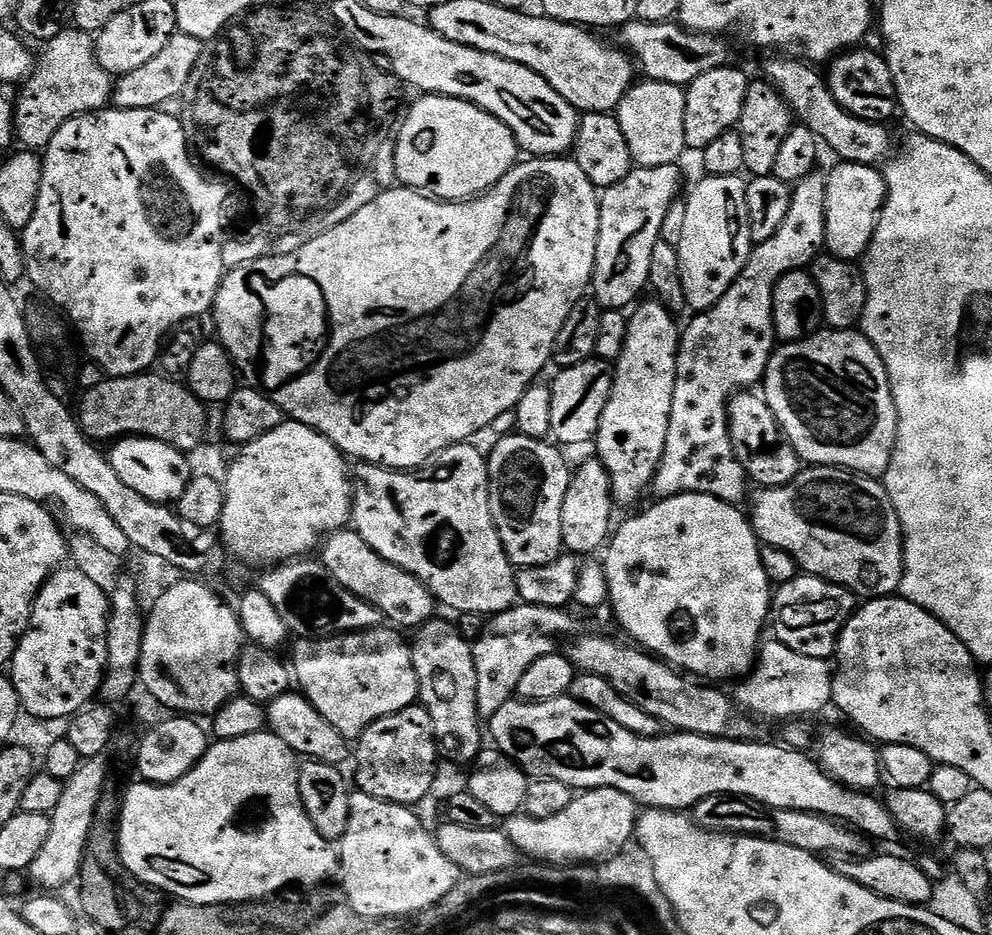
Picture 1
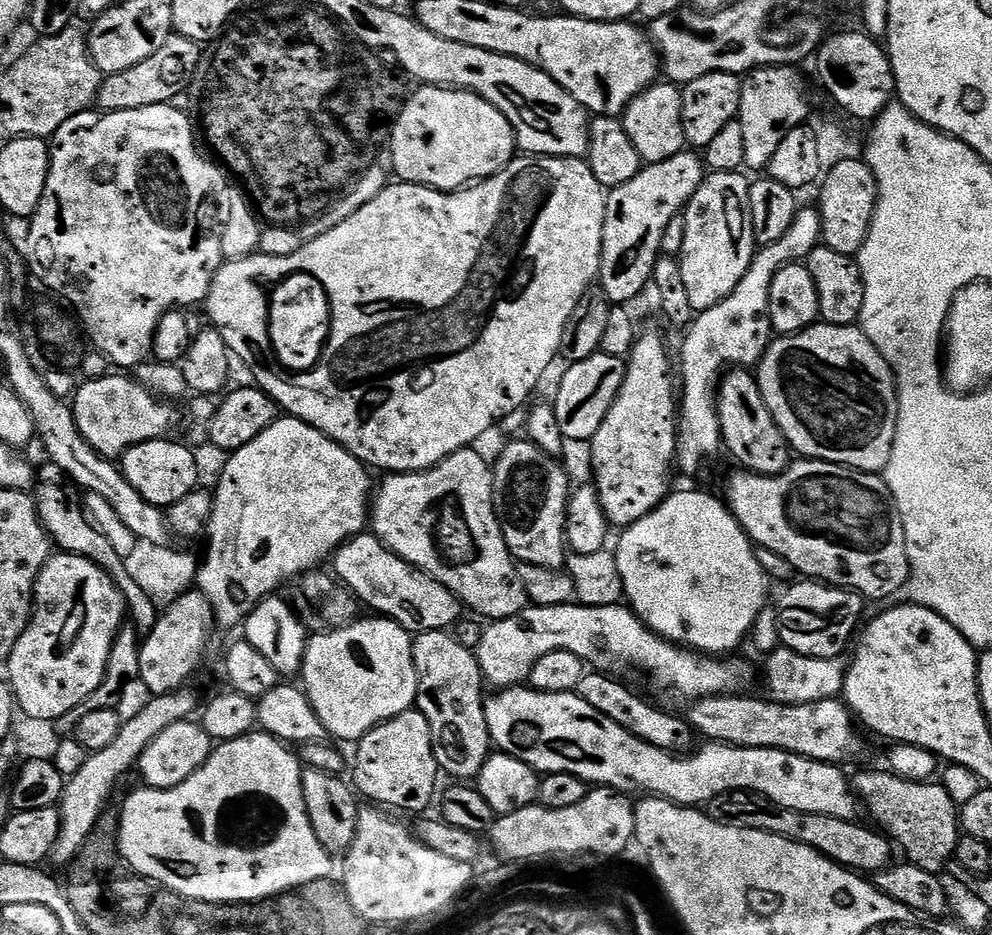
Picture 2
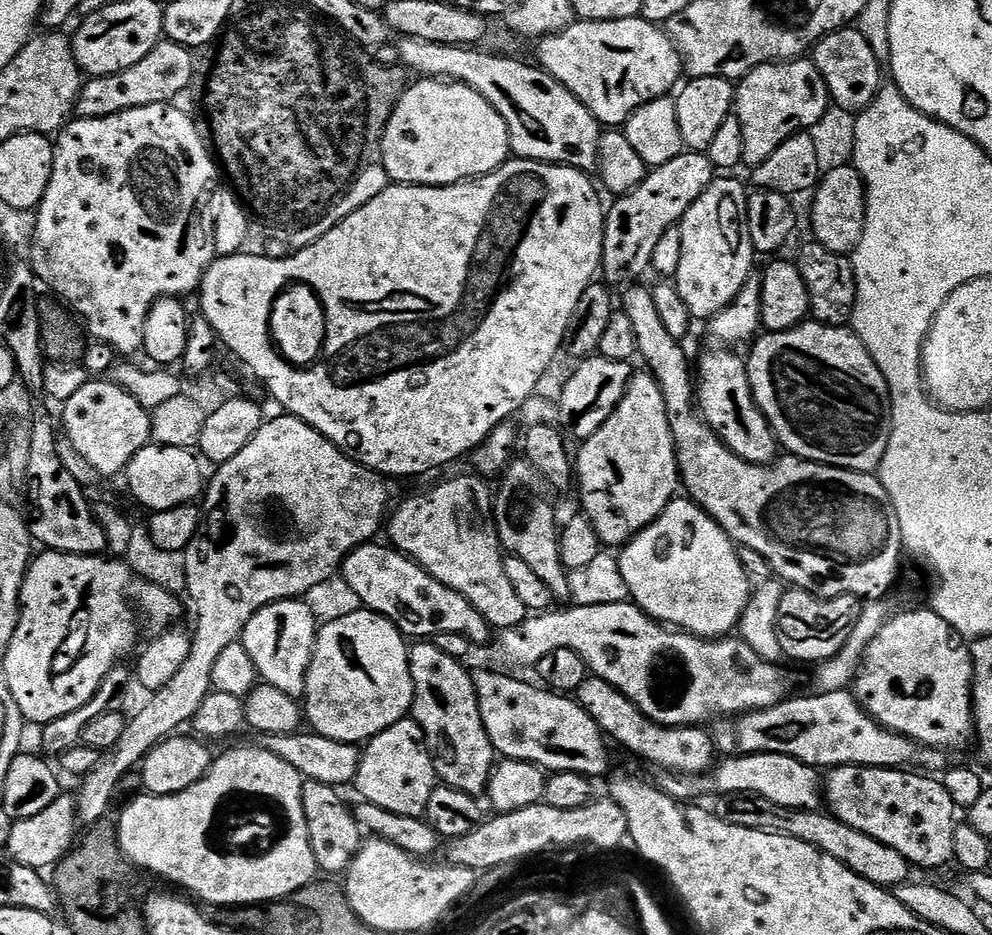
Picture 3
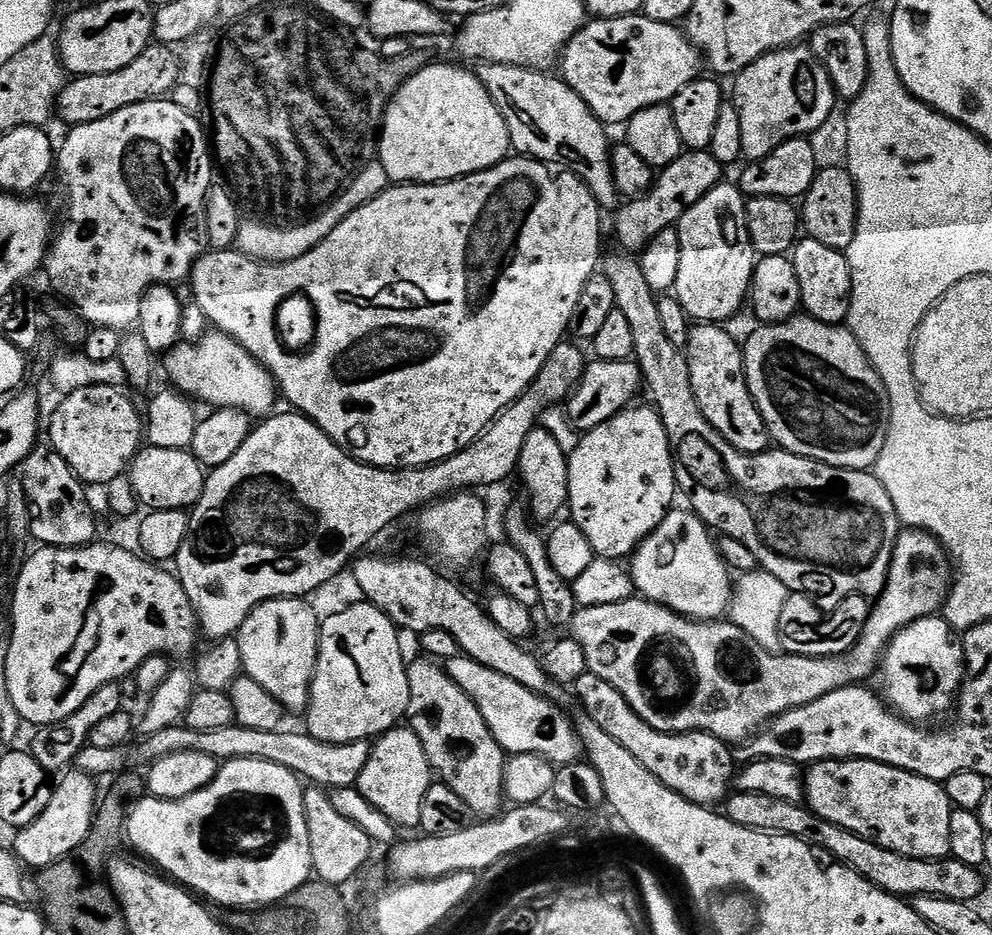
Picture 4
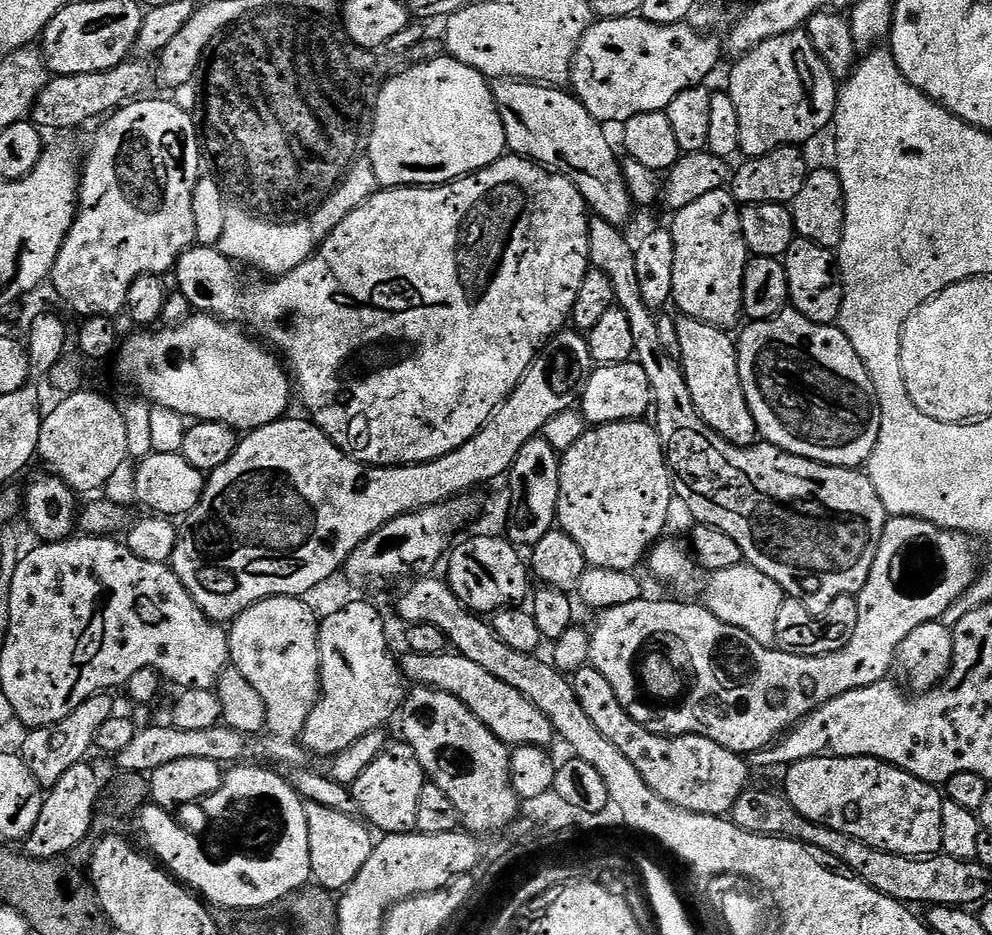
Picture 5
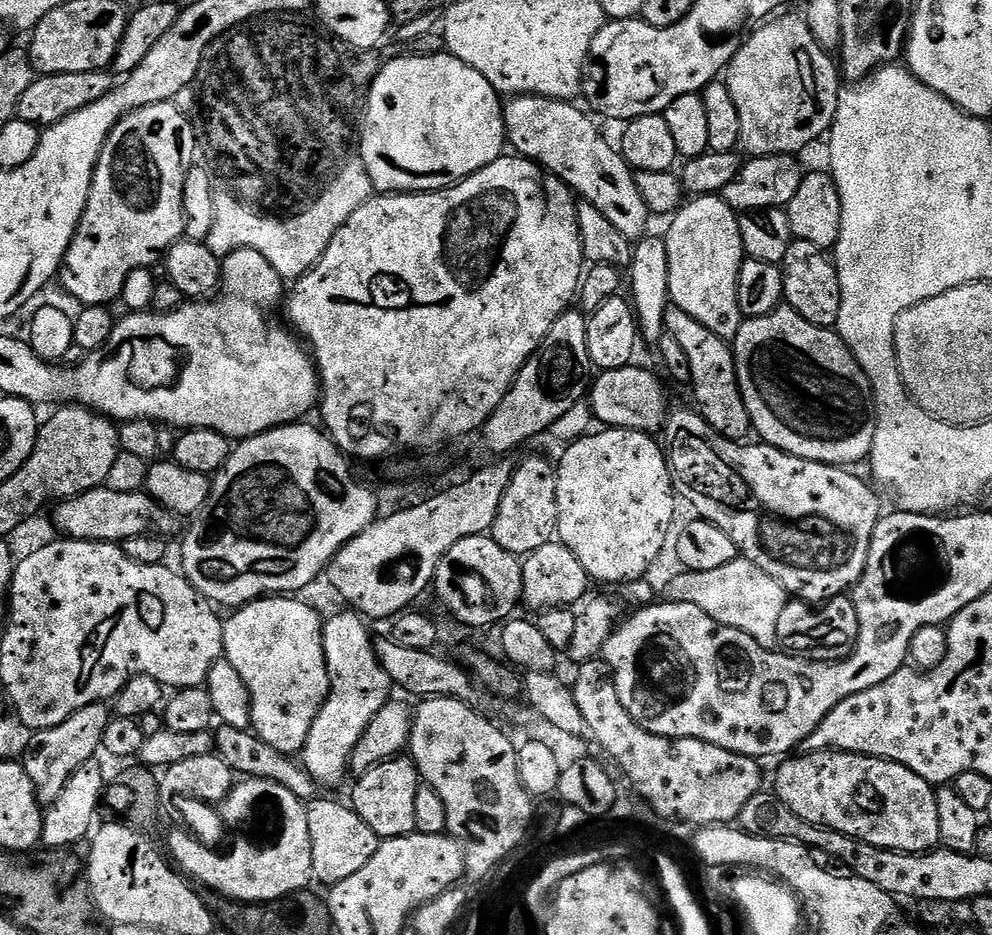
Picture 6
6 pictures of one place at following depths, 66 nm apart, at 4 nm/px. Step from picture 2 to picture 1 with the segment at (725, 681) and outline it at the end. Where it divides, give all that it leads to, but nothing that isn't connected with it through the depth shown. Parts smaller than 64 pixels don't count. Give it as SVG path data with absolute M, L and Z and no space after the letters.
M517 603L516 607L500 612L485 623L482 634L472 644L474 670L478 674L478 710L481 717L491 718L502 710L507 700L516 696L522 674L538 662L538 658L557 651L556 639L567 637L572 628L569 613L563 608L547 608L533 604Z

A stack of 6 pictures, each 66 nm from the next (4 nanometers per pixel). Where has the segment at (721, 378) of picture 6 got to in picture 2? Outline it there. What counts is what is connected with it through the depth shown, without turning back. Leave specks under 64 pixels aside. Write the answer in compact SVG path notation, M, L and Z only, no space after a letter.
M748 370L729 371L719 381L714 399L716 423L720 426L723 447L740 463L737 465L758 476L776 476L779 472L785 472L790 463L788 439L760 397L755 375Z

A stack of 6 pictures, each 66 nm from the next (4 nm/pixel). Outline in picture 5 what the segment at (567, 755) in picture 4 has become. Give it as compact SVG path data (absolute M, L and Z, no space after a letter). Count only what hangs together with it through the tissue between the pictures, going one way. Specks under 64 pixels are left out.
M452 650L433 656L408 652L405 657L402 660L402 672L413 685L434 688L437 692L458 697L502 743L509 746L529 744L535 748L548 748L551 740L554 740L550 718L546 718L546 714L542 714L542 710L534 706L534 702L514 690L514 686L506 686L502 678L494 678L494 674L478 666L478 662L470 662L470 658Z

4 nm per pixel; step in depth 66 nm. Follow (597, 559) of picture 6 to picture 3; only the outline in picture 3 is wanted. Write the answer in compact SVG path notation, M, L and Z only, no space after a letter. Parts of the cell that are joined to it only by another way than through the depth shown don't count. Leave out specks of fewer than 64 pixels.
M644 370L642 374L633 375L632 380L628 383L626 394L622 398L622 402L618 402L618 406L614 410L614 414L610 414L610 418L606 418L606 422L602 422L600 429L591 436L590 439L583 441L579 445L580 453L575 453L574 456L574 480L578 485L580 484L580 504L582 507L583 515L587 516L589 524L596 532L601 545L619 549L621 546L628 543L637 536L639 532L646 526L653 524L662 514L662 510L666 510L666 506L671 504L674 497L677 495L676 487L681 487L682 481L680 478L680 467L676 461L676 447L674 446L674 438L670 430L670 418L666 414L666 404L662 398L662 392L658 386L656 379L652 373Z

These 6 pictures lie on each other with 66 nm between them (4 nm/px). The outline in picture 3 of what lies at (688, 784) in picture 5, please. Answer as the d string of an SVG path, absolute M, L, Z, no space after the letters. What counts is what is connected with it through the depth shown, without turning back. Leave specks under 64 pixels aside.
M589 674L578 686L574 694L576 703L580 704L594 718L594 722L604 731L609 741L621 744L628 752L633 752L640 760L661 768L661 773L675 774L681 778L700 778L717 763L718 753L716 744L712 740L711 731L700 726L687 728L668 728L650 719L626 694L622 694L610 682Z

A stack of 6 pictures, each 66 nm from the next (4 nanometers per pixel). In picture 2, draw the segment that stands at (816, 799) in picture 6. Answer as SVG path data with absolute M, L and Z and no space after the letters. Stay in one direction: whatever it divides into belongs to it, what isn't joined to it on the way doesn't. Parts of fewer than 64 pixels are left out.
M883 770L870 772L854 780L854 788L861 800L866 804L872 821L899 848L904 850L905 859L928 873L938 874L945 869L949 859L955 855L957 842L960 839L958 806L949 796L949 792L938 782L912 782Z

